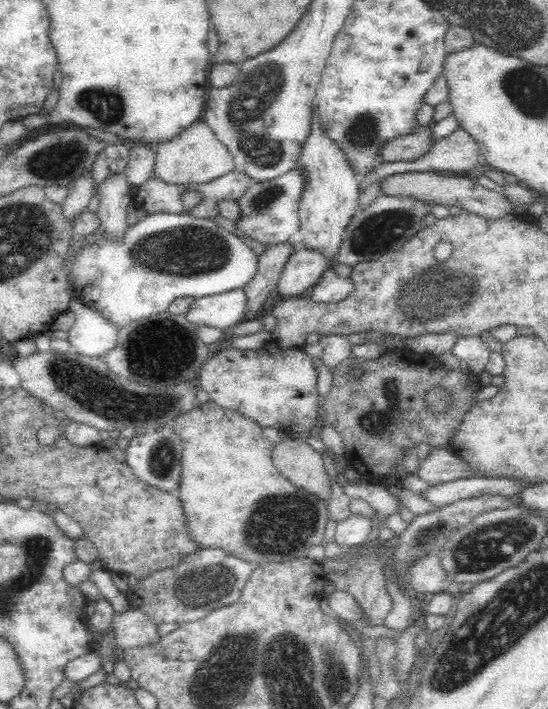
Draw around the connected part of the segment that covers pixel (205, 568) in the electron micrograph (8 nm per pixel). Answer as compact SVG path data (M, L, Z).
M198 549L192 554L187 554L176 566L156 571L146 578L139 579L135 587L125 591L125 597L132 610L140 609L154 621L154 624L174 622L182 625L200 620L213 610L235 603L255 567L254 563L232 556L222 549Z

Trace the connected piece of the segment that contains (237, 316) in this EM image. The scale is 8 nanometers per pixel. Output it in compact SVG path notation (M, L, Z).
M242 289L194 299L185 317L195 327L200 324L229 331L243 320L245 292Z

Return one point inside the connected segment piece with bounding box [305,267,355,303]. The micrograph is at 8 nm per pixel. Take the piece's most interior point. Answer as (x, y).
(331, 288)

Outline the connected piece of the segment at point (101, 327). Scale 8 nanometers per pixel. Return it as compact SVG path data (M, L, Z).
M73 299L69 310L75 314L75 323L68 331L71 350L82 356L102 356L117 343L119 327L106 320L93 306Z

